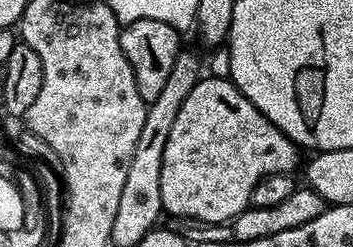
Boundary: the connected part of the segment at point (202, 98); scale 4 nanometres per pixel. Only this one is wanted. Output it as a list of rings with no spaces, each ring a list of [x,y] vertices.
[[[216,77],[202,78],[201,82],[195,85],[195,89],[191,89],[187,101],[183,101],[183,106],[179,108],[179,114],[175,116],[175,125],[171,125],[171,134],[167,136],[167,149],[163,149],[163,177],[159,177],[162,212],[166,216],[174,215],[177,219],[195,223],[230,223],[236,215],[243,213],[251,206],[251,193],[255,193],[255,185],[259,185],[259,181],[263,177],[288,175],[294,170],[292,167],[297,163],[297,154],[299,154],[297,144],[292,143],[275,124],[267,121],[267,117],[263,117],[263,113],[259,113],[259,109],[255,109],[255,105],[251,105],[251,101],[247,101],[247,97],[232,81]]]

